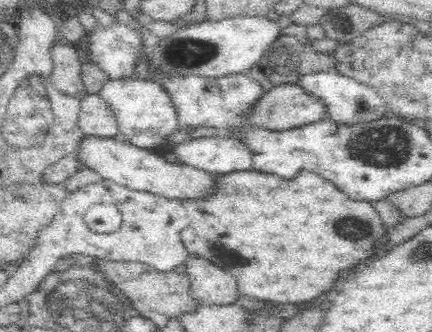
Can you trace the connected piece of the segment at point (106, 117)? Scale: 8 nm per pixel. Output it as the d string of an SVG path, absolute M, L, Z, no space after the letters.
M99 94L80 97L77 103L77 123L85 136L114 137L119 134L114 113Z

